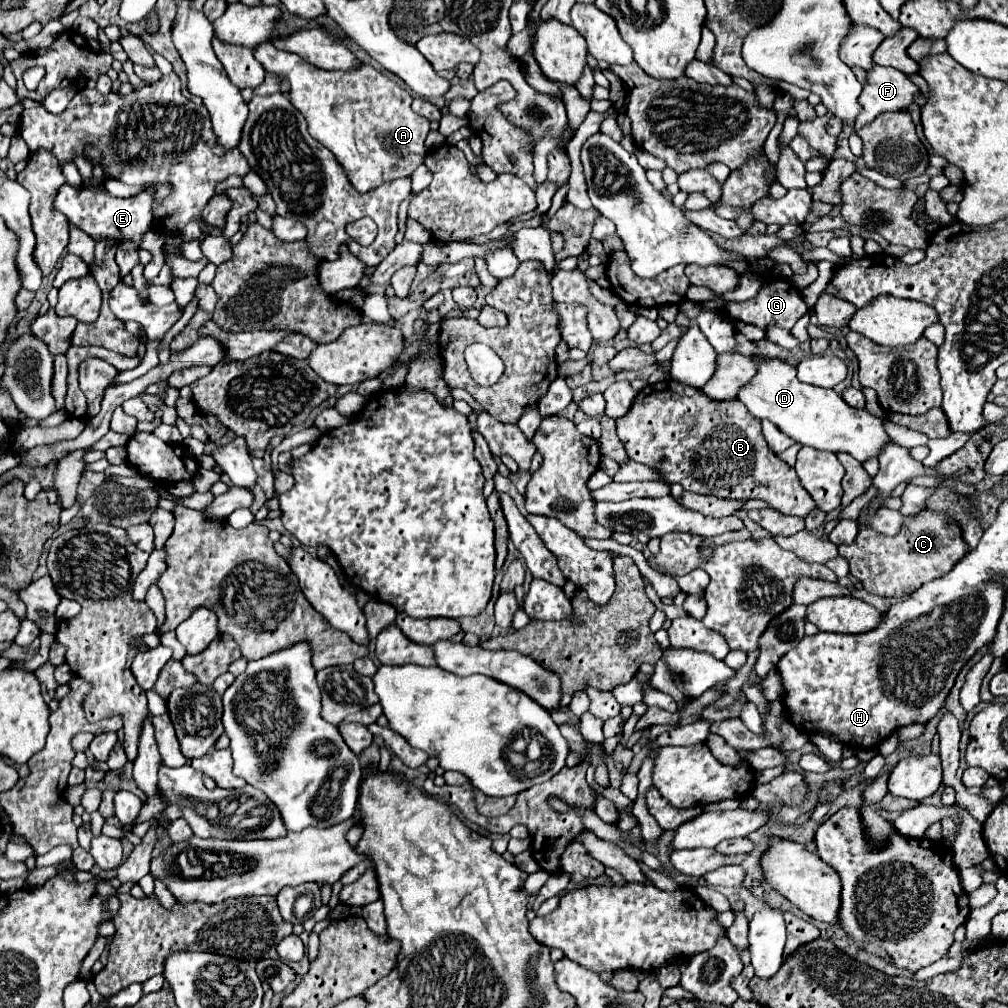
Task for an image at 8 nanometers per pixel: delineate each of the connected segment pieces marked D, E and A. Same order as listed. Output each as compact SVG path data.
M759 358L759 372L741 390L739 400L755 418L771 420L795 442L833 454L849 452L859 462L877 458L883 448L893 442L883 428L883 420L871 416L867 410L851 408L835 390L801 384L797 370L783 360Z
M103 178L91 180L91 188L85 186L85 182L79 186L79 190L71 184L63 184L57 198L55 198L55 208L63 212L73 226L89 234L93 240L115 240L115 242L135 242L137 246L141 244L141 238L145 232L151 230L151 220L153 220L153 196L149 192L141 192L133 198L115 198L109 192L103 190Z
M263 42L255 48L257 60L263 64L265 70L279 74L281 78L287 78L291 84L289 100L297 106L297 110L305 116L309 124L309 134L329 148L337 162L343 166L349 182L357 192L369 192L379 188L385 182L391 182L395 178L405 178L415 172L417 166L423 164L427 148L425 138L429 132L429 120L423 116L417 116L411 110L413 94L377 72L371 64L363 64L355 72L325 72L321 68L315 68L313 64L305 62L297 54L283 52L275 48L271 42Z

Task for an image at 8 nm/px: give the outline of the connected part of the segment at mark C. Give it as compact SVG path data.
M925 512L925 516L917 516L917 520L905 518L905 532L901 532L901 536L889 538L875 530L861 528L853 544L839 546L839 554L847 558L851 576L863 582L867 592L905 598L925 582L945 576L967 554L967 544L961 538L959 526L949 516Z

